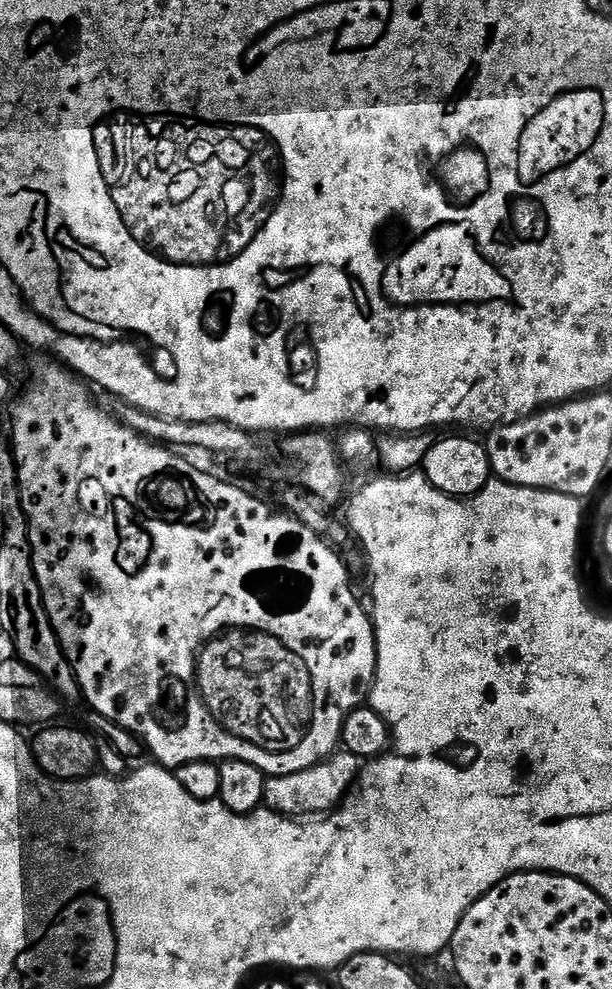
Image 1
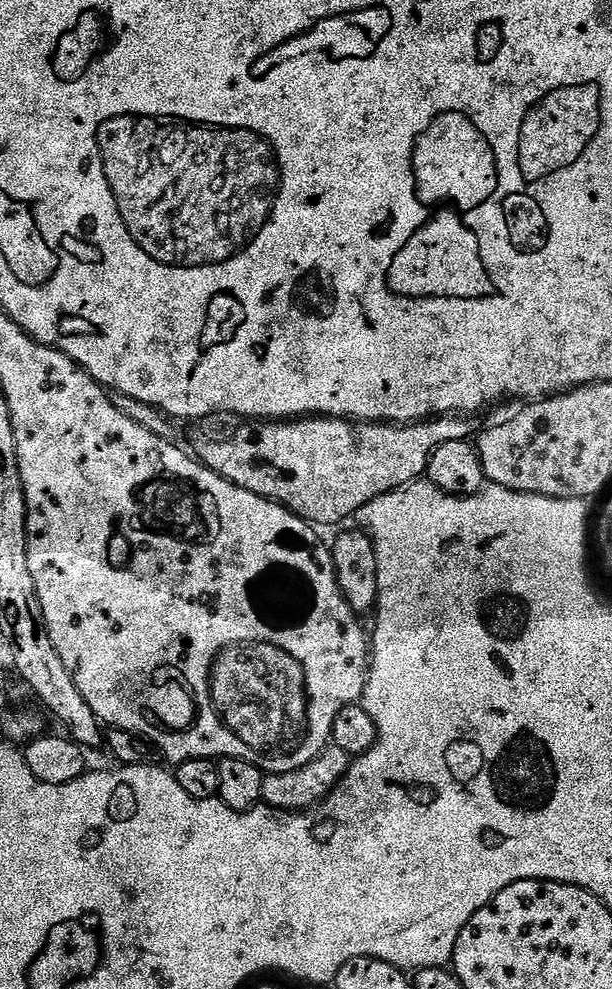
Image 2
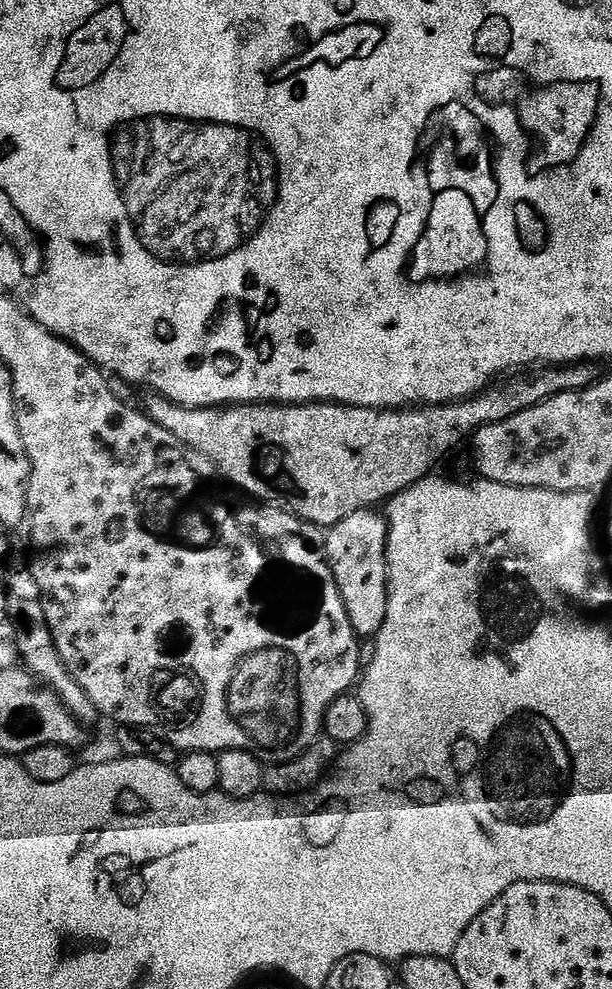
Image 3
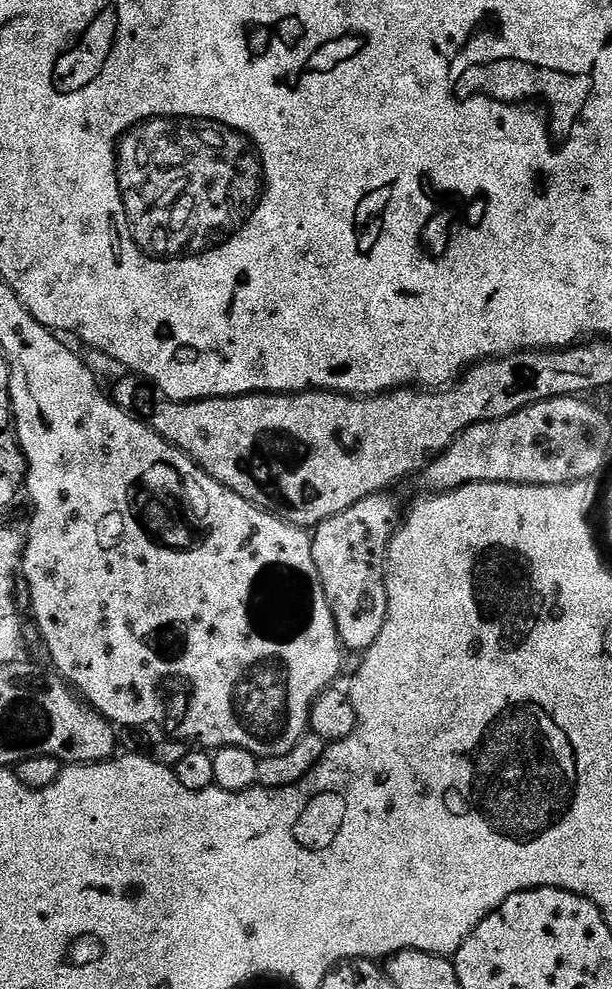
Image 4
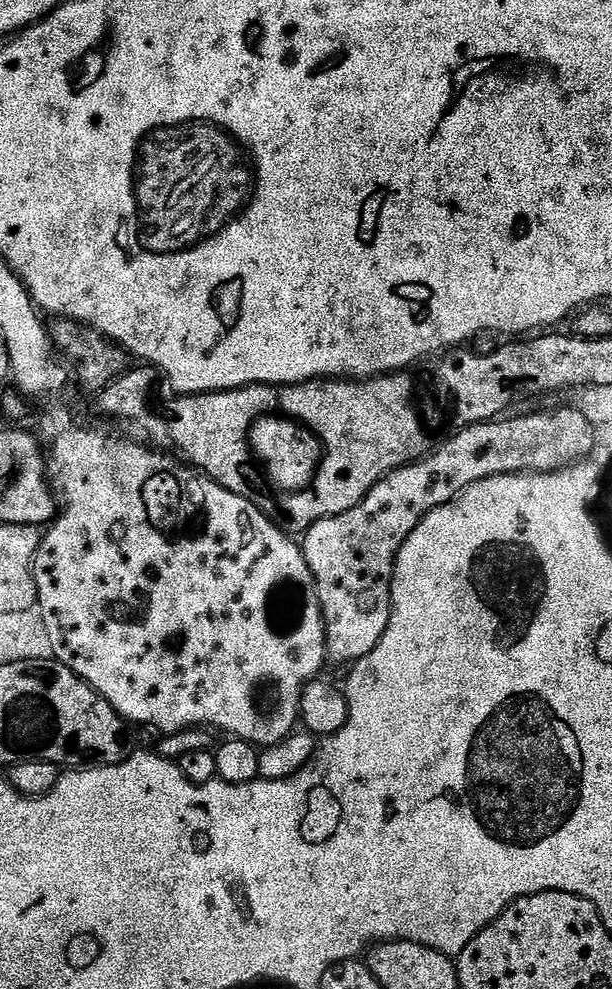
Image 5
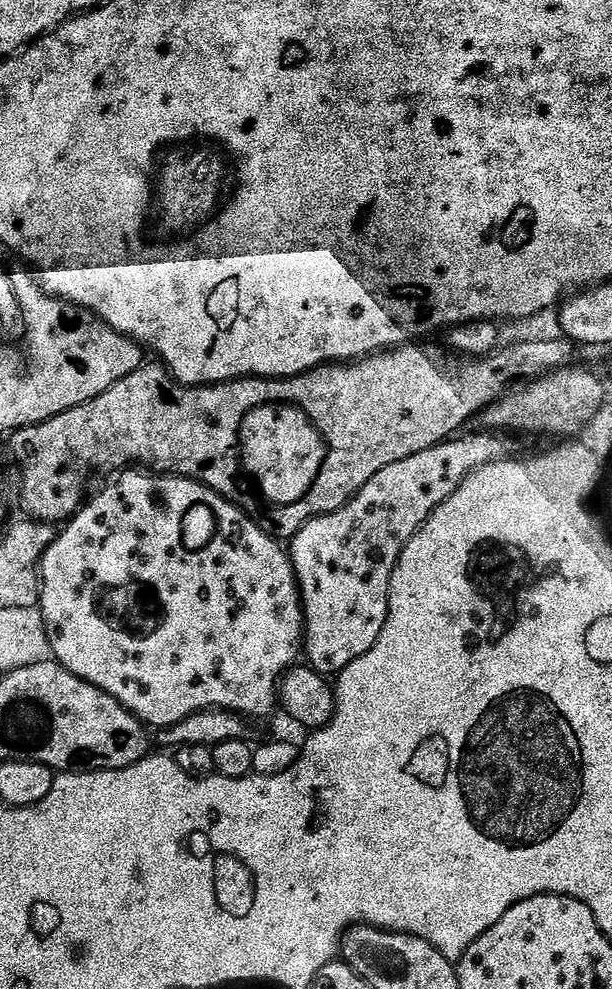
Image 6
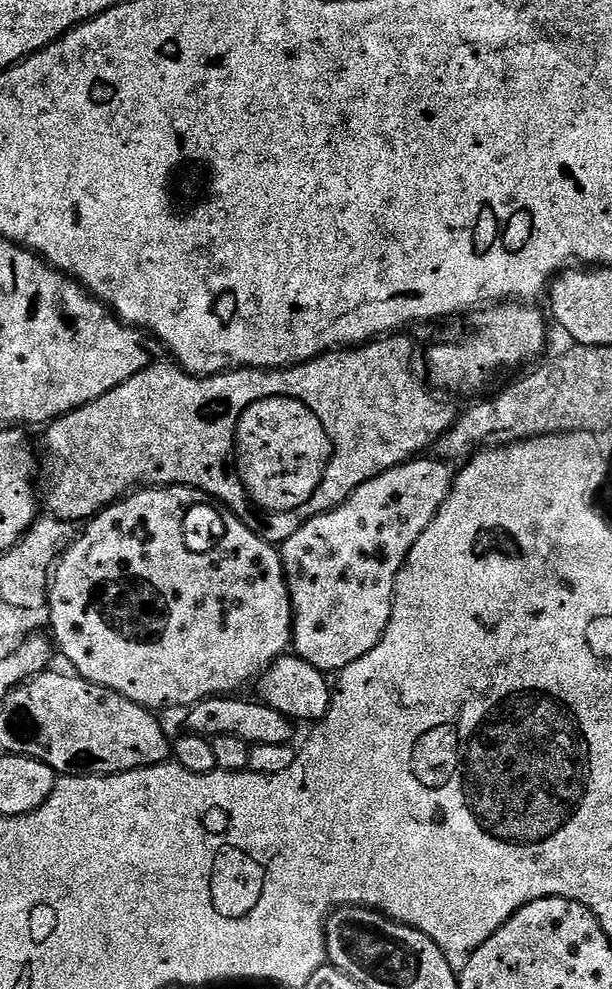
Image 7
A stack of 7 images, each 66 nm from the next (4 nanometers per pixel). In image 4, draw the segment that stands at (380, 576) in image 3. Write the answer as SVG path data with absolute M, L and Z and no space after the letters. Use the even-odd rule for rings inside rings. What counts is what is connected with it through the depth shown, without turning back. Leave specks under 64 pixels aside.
M375 492L350 506L350 510L342 510L342 514L322 521L311 533L314 566L318 566L318 578L326 590L340 642L357 654L373 644L386 622L388 547L394 526L401 520L402 508L400 512L400 504L392 494Z

